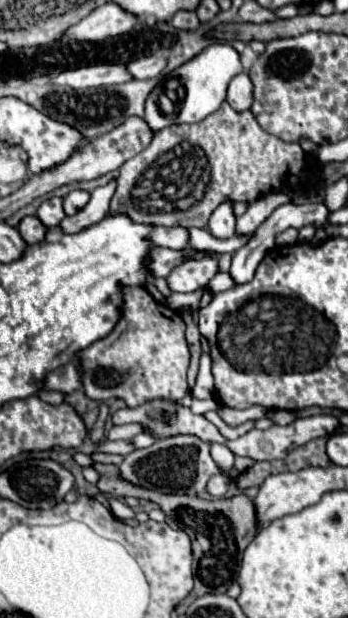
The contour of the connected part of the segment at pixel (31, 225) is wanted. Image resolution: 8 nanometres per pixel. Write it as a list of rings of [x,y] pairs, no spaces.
[[[26,216],[26,218],[22,218],[18,230],[20,230],[22,238],[24,238],[28,244],[38,244],[38,242],[42,242],[44,236],[46,236],[46,232],[48,232],[48,228],[46,228],[36,216]]]

